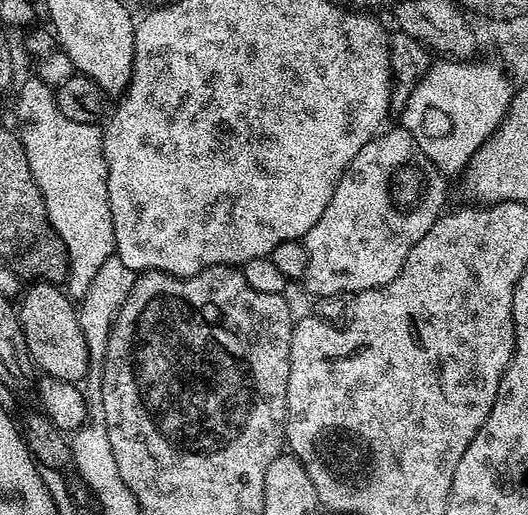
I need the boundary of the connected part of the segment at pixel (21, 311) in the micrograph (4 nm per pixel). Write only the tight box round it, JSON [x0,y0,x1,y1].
[18,282,90,383]

